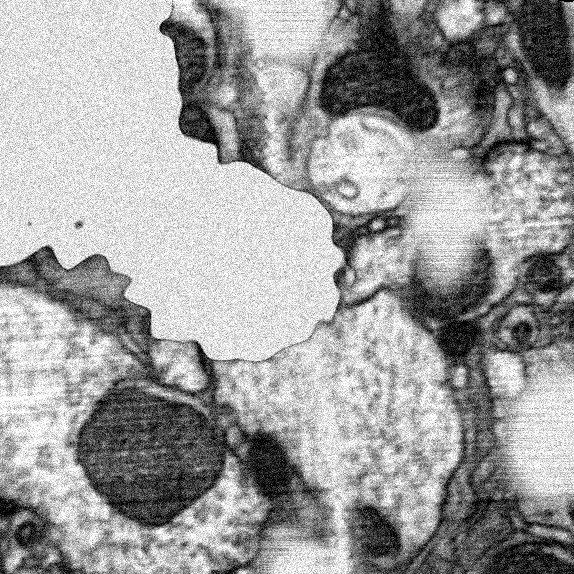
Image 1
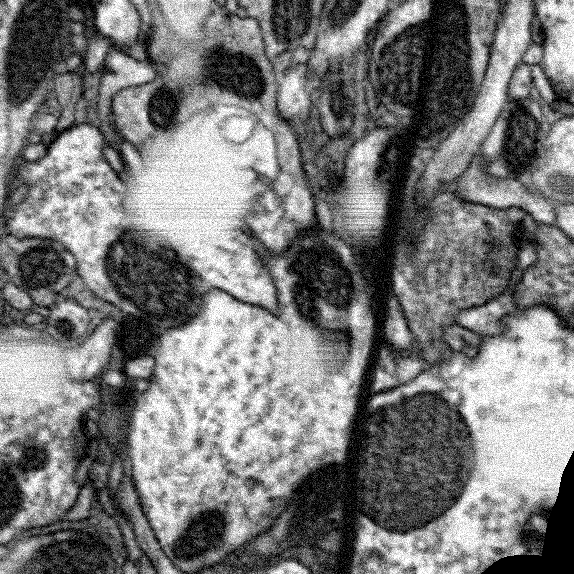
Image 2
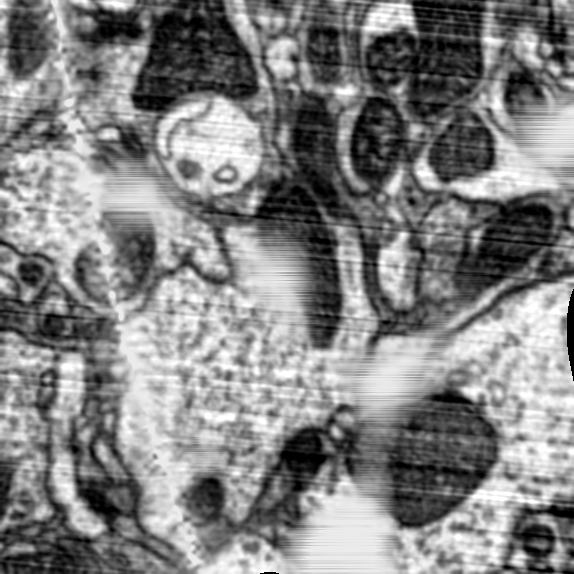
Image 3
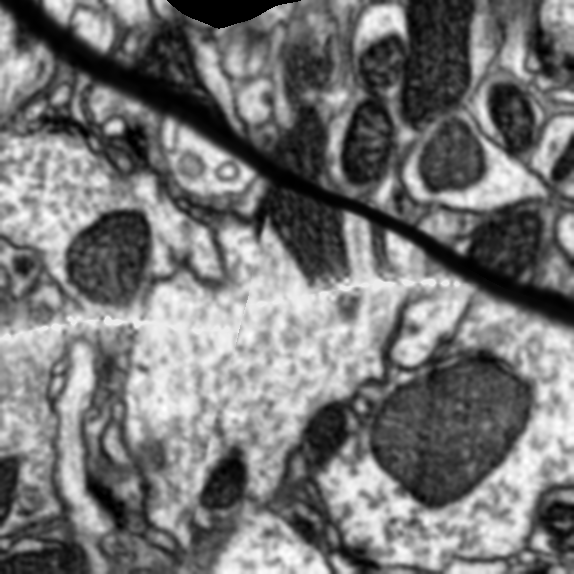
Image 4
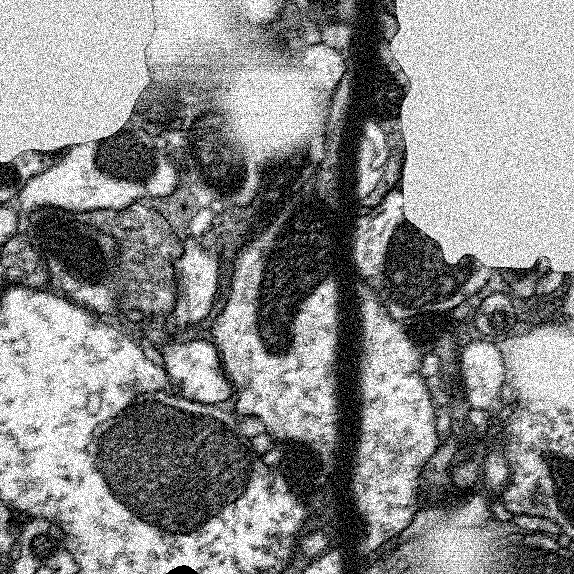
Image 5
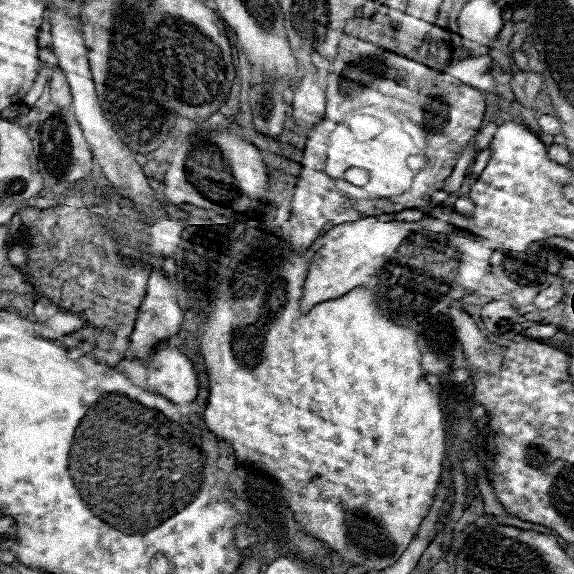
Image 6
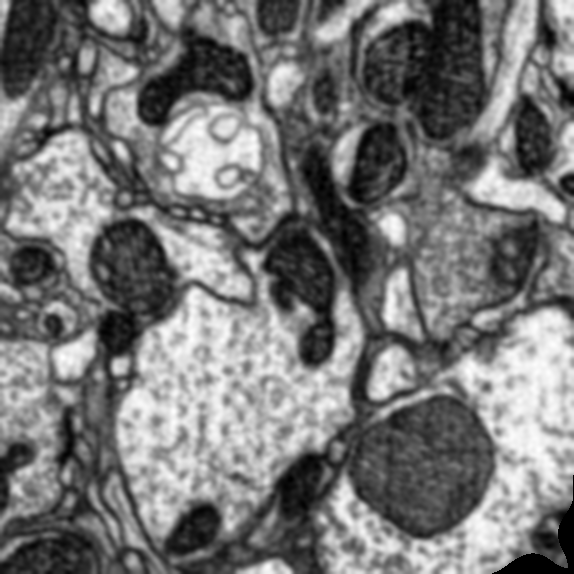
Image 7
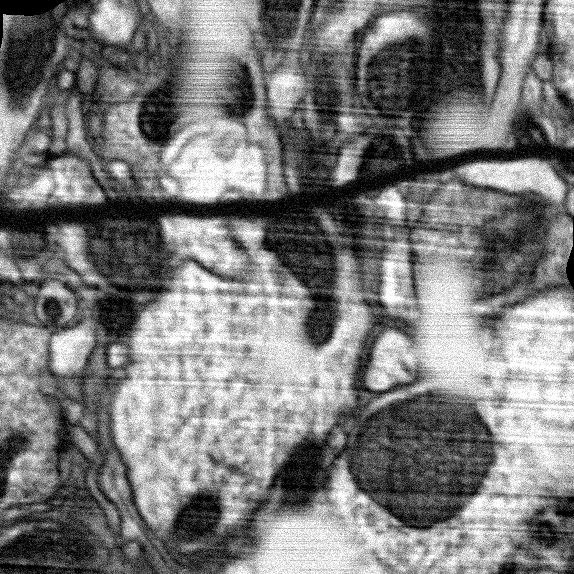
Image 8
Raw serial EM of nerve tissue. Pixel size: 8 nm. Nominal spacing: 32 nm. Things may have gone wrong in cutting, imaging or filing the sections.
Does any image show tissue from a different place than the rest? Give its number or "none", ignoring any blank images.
none

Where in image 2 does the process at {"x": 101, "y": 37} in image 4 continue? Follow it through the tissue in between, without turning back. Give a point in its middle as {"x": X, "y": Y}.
{"x": 117, "y": 18}

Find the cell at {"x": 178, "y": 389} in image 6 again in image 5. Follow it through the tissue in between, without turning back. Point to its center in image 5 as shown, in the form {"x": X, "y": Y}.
{"x": 194, "y": 367}

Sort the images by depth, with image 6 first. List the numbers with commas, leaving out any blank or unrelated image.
6, 2, 7, 8, 1, 5, 3, 4

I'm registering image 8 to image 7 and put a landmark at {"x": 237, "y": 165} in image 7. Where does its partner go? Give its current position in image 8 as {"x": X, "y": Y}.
{"x": 238, "y": 186}

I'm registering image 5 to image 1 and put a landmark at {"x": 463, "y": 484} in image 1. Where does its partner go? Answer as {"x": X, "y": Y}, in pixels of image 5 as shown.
{"x": 440, "y": 475}

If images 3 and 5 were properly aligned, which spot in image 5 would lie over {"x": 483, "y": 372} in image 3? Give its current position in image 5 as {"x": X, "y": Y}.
{"x": 108, "y": 379}

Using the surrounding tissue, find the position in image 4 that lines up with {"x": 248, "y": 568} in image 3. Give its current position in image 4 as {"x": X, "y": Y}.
{"x": 269, "y": 551}

